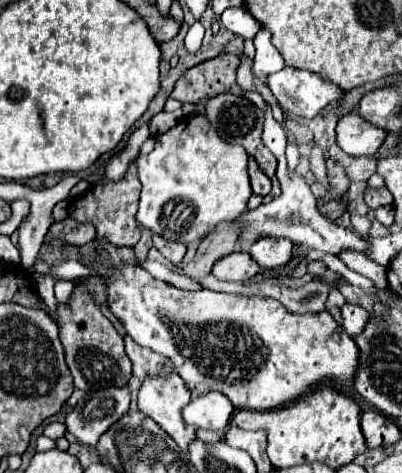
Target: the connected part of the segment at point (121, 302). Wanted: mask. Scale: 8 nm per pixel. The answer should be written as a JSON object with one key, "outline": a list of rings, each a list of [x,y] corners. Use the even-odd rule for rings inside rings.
{"outline":[[[85,255],[79,257],[79,261],[105,279],[107,305],[111,313],[121,321],[125,333],[129,333],[137,345],[149,347],[155,353],[171,359],[173,367],[177,369],[193,397],[199,397],[209,391],[219,391],[233,403],[235,409],[267,411],[293,401],[311,385],[323,379],[343,383],[353,381],[359,349],[355,341],[337,325],[337,321],[327,311],[299,315],[291,313],[275,299],[239,297],[229,293],[215,293],[209,289],[199,289],[195,293],[177,289],[149,275],[139,265],[131,263],[103,265],[91,261]]]}

